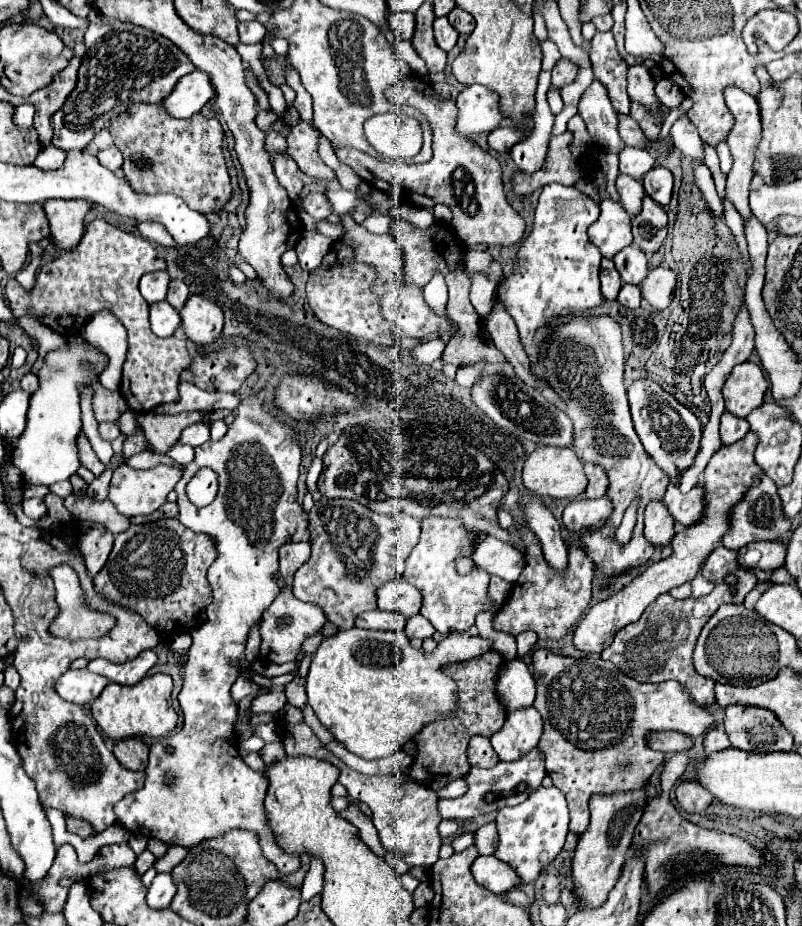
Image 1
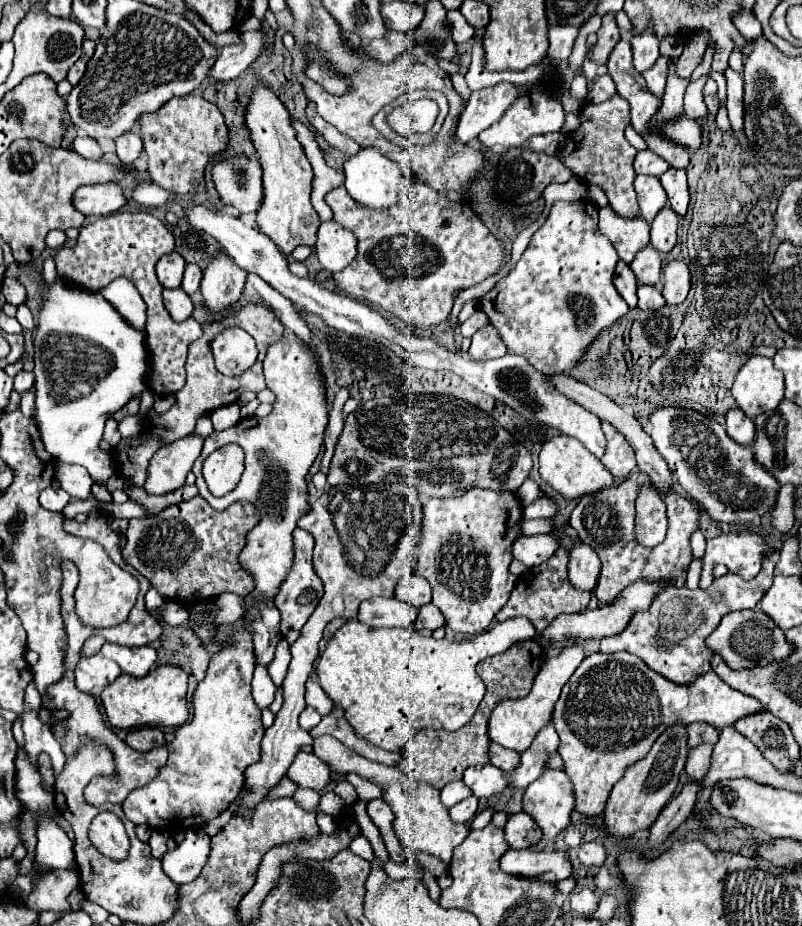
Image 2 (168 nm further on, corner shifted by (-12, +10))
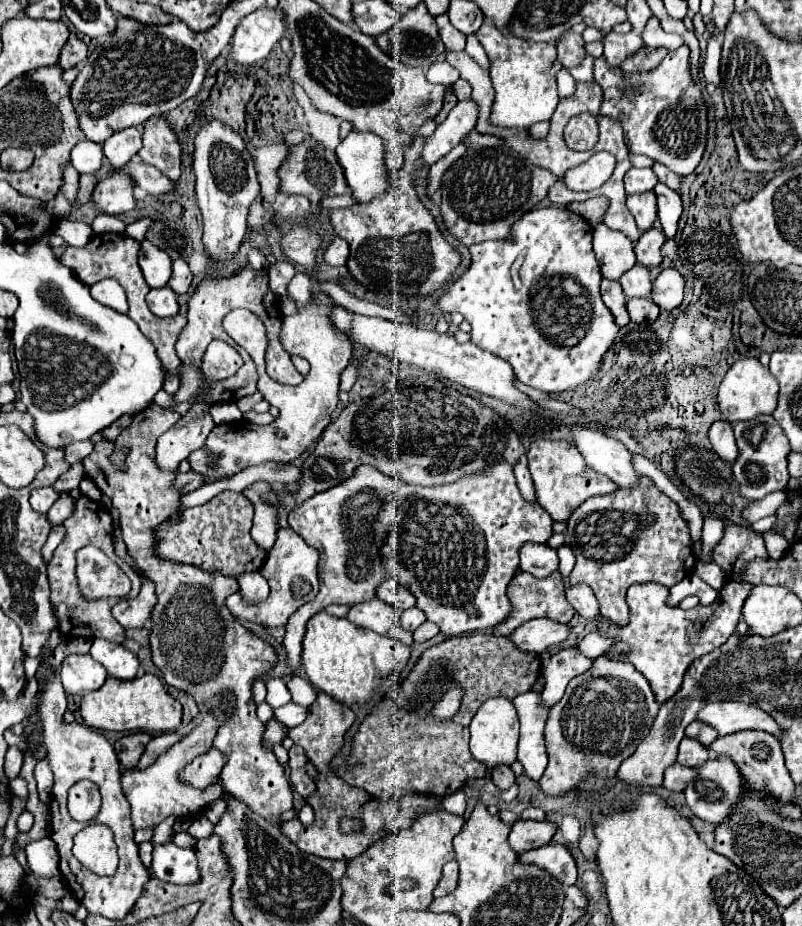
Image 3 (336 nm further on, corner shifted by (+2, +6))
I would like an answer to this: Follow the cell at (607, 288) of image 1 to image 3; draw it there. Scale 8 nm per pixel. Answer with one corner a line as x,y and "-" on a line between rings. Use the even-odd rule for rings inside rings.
603,278
601,280
601,296
603,296
605,306
613,312
615,322
619,326
625,326
629,322
629,314
627,314
627,308
625,308
627,300
625,300
625,294
621,290
621,284

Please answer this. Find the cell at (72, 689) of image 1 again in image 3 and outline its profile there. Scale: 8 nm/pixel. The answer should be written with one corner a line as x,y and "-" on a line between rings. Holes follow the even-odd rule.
89,654
67,656
59,668
63,688
67,694
87,694
103,686
107,672

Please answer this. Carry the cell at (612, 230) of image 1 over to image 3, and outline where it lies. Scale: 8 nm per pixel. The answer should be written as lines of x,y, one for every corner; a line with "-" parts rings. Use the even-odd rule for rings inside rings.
603,222
593,226
593,252
601,264
601,272
609,280
619,280
635,264
633,242
617,232
609,230

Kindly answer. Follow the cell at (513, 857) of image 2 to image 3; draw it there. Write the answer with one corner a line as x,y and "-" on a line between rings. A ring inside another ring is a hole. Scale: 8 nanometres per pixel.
547,844
543,848
523,852
519,854
519,864
537,866
541,870
547,870
553,878
557,878
559,882
567,886
575,884
577,880
575,860
563,844

